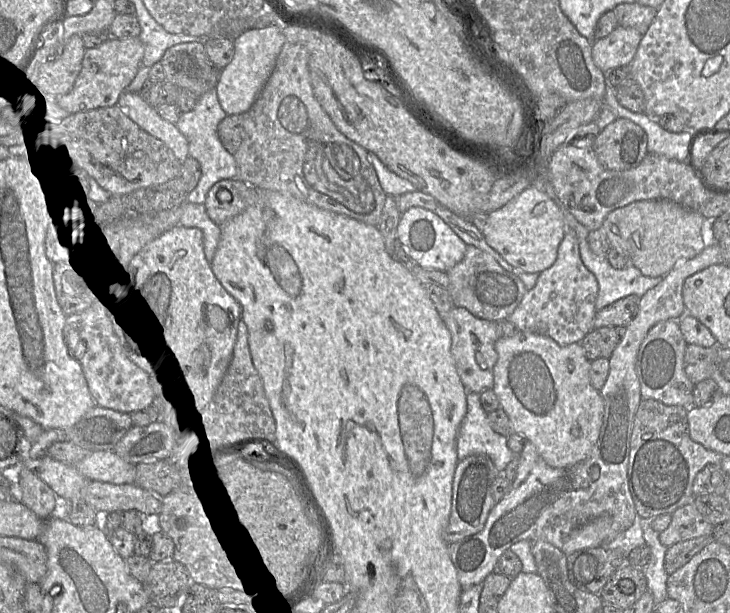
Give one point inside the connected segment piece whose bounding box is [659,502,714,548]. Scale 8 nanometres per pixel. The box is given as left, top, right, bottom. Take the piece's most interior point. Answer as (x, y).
(687, 522)

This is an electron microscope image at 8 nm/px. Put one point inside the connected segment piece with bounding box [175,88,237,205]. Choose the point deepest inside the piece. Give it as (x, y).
(199, 126)

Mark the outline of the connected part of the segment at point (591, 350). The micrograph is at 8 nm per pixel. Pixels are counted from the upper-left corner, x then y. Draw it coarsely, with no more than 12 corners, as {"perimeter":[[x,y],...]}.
{"perimeter":[[625,327],[593,328],[581,342],[590,362],[609,359]]}

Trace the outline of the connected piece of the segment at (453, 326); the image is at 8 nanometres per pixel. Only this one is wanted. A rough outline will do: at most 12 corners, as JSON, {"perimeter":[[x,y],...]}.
{"perimeter":[[456,306],[439,315],[466,391],[493,389],[501,323]]}

